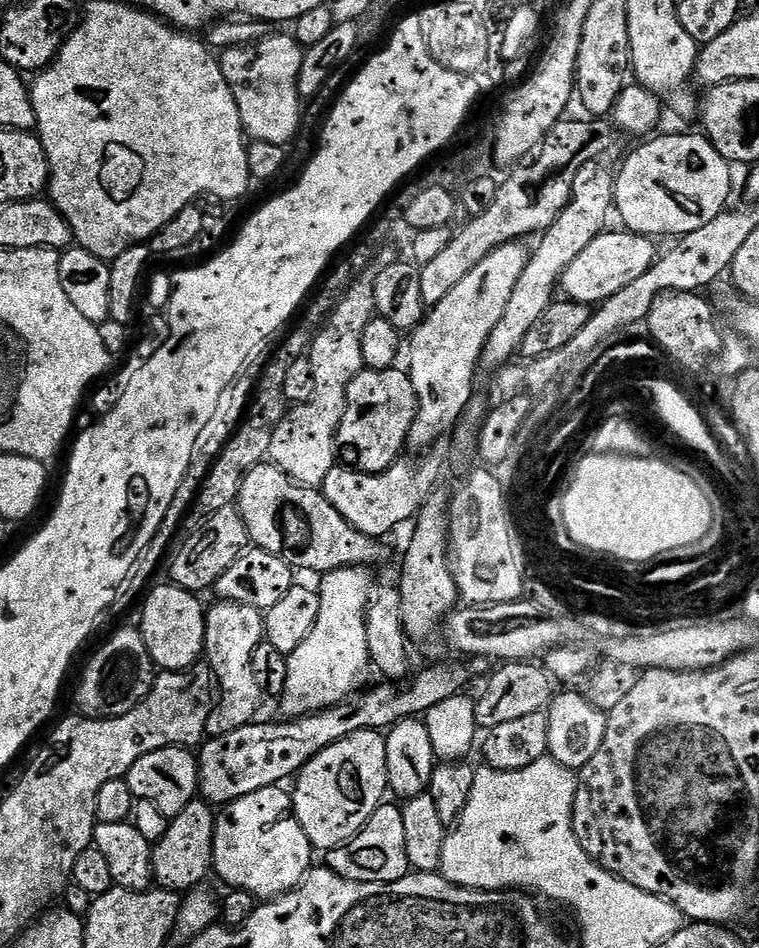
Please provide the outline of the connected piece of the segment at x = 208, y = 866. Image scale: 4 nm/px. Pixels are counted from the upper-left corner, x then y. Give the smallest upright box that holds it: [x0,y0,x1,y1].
[152,798,217,894]

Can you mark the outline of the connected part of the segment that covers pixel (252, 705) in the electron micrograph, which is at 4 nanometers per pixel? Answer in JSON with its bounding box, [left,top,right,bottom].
[204,600,266,737]

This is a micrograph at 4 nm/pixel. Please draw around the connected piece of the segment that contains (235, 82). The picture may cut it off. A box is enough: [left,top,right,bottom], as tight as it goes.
[219,34,305,145]

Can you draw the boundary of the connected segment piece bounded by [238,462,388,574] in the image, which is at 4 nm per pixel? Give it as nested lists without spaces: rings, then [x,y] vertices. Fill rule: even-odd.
[[[271,462],[260,464],[254,470],[250,470],[250,474],[246,474],[246,482],[242,482],[240,487],[238,507],[246,522],[249,541],[255,547],[282,558],[286,563],[291,564],[293,569],[299,571],[301,568],[304,572],[323,574],[339,568],[373,566],[372,564],[382,563],[388,556],[388,548],[384,545],[383,539],[367,536],[359,532],[357,528],[351,528],[346,518],[342,518],[342,514],[338,514],[338,510],[330,506],[323,491],[303,488],[301,484],[291,480],[281,468],[277,468]]]

